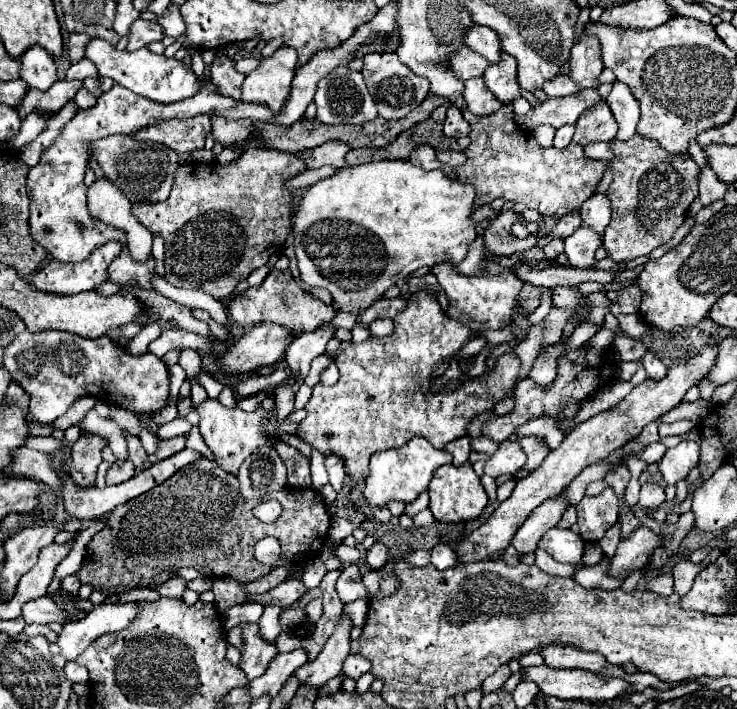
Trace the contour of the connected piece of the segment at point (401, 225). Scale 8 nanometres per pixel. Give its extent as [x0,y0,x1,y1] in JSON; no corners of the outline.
[293,160,477,314]

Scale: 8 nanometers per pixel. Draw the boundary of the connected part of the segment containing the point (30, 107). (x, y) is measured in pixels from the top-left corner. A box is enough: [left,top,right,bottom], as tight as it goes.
[15,80,83,120]

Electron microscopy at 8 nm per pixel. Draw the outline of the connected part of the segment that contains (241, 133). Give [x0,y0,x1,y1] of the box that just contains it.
[211,114,251,146]

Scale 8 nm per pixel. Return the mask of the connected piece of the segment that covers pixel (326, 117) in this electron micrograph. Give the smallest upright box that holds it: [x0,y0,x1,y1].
[315,66,377,124]

